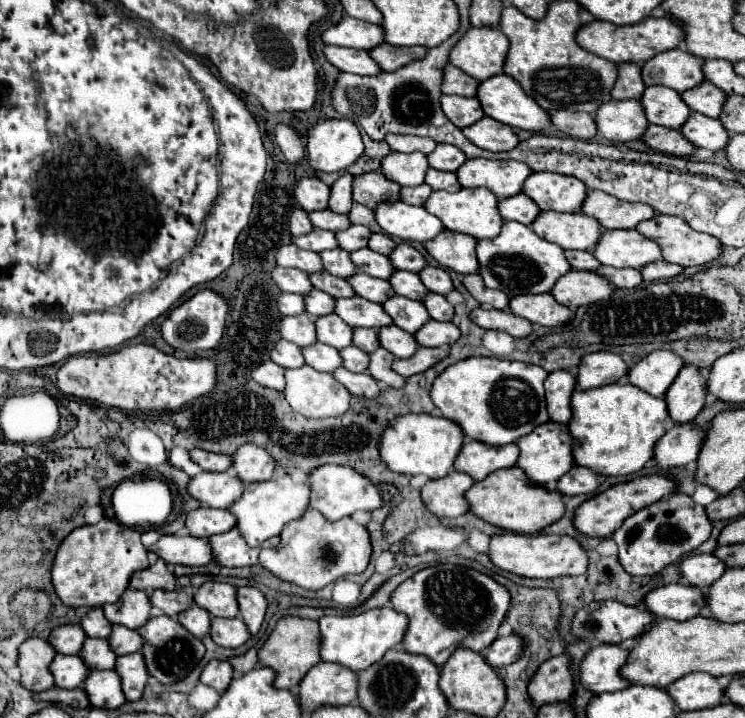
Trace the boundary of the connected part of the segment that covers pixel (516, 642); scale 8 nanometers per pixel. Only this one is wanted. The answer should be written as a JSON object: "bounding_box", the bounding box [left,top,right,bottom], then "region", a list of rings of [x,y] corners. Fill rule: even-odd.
{"bounding_box":[485,635,523,671],"region":[[[517,635],[495,639],[493,645],[485,653],[487,665],[491,665],[497,671],[497,669],[517,661],[517,657],[521,655],[521,645],[523,645],[523,641]]]}

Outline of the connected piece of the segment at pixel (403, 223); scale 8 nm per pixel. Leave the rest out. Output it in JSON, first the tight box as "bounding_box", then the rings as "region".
{"bounding_box":[375,201,445,243],"region":[[[403,201],[381,203],[375,209],[375,219],[387,235],[399,237],[403,241],[427,243],[445,229],[443,223],[425,207],[407,205]]]}

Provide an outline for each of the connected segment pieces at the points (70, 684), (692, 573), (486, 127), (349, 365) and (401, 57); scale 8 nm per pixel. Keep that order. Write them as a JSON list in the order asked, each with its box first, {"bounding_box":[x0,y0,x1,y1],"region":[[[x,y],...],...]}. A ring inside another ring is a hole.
[{"bounding_box":[51,655,89,689],"region":[[[55,655],[51,663],[51,673],[55,677],[55,685],[61,689],[77,689],[83,687],[89,667],[79,655]]]},{"bounding_box":[679,555,725,589],"region":[[[691,555],[679,563],[679,575],[687,585],[697,589],[707,589],[725,573],[725,565],[713,555]]]},{"bounding_box":[463,117,519,153],"region":[[[483,117],[481,121],[473,123],[471,127],[465,127],[463,135],[477,147],[495,151],[495,153],[511,151],[519,143],[519,137],[513,133],[513,129],[509,125],[503,125],[491,117]]]},{"bounding_box":[341,347,369,373],"region":[[[357,347],[341,349],[341,357],[343,357],[343,367],[353,373],[365,373],[369,369],[369,353]]]},{"bounding_box":[369,43,427,71],"region":[[[383,43],[379,47],[375,47],[373,51],[369,51],[371,57],[381,65],[383,71],[395,71],[401,69],[413,61],[419,61],[427,55],[425,47],[413,47],[413,49],[397,49],[389,43]]]}]

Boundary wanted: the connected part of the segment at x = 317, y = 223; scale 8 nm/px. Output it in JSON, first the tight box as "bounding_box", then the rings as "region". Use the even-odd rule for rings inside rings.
{"bounding_box":[309,209,351,231],"region":[[[323,209],[323,211],[313,211],[309,213],[311,217],[311,223],[313,227],[319,227],[319,229],[329,229],[329,231],[345,231],[351,227],[351,221],[347,215],[341,215],[341,213],[335,213],[331,209]]]}

